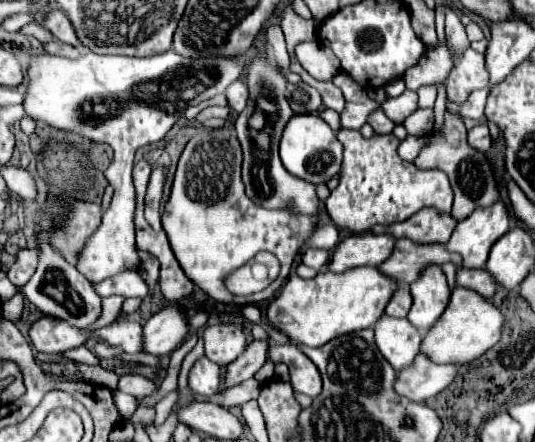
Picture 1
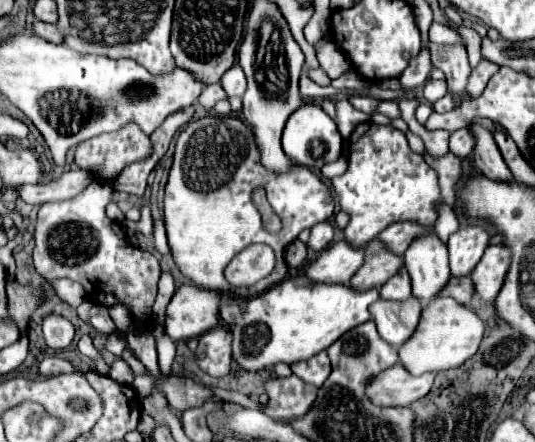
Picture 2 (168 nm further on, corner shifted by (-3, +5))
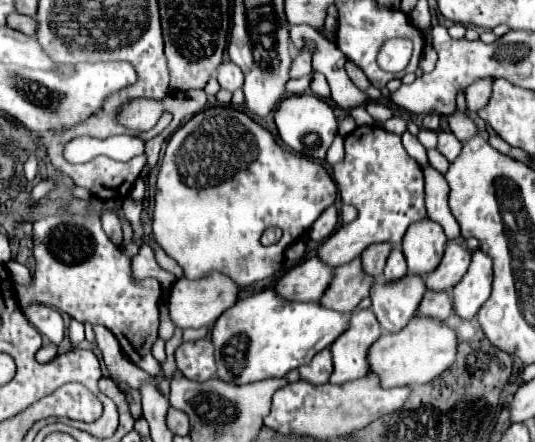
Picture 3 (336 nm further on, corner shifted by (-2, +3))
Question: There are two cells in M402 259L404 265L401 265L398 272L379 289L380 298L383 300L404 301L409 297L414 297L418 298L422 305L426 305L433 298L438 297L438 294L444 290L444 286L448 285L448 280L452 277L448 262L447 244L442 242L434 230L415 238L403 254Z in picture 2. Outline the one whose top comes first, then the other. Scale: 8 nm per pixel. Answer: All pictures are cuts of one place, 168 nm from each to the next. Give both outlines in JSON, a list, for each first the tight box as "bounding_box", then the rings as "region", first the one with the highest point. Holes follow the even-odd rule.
[{"bounding_box":[402,230,452,305],"region":[[[434,230],[415,238],[402,259],[411,278],[412,297],[422,305],[438,297],[452,277],[447,244]]]},{"bounding_box":[379,265,412,301],"region":[[[404,265],[379,289],[379,294],[386,301],[404,301],[412,297],[411,278]]]}]

